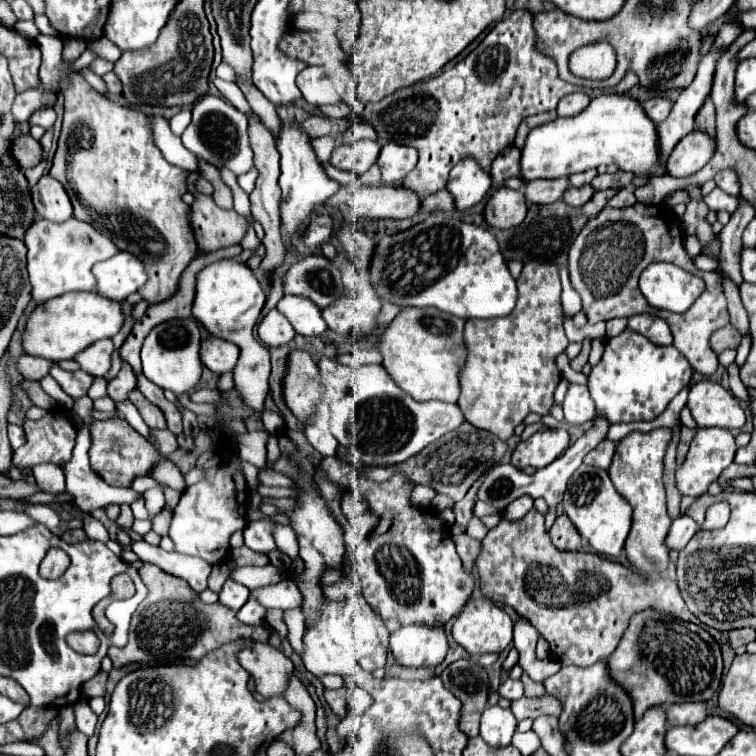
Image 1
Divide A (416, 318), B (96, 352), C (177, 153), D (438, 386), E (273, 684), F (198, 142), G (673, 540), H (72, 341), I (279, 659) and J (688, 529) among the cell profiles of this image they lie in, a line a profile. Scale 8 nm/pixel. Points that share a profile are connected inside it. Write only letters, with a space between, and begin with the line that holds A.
A D
B
C
E I
F
G J
H

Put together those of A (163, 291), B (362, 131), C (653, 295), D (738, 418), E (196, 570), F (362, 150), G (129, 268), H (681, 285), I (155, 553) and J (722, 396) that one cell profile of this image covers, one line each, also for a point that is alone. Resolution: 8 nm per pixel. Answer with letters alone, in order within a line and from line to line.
A
B
C H
D J
E I
F
G

